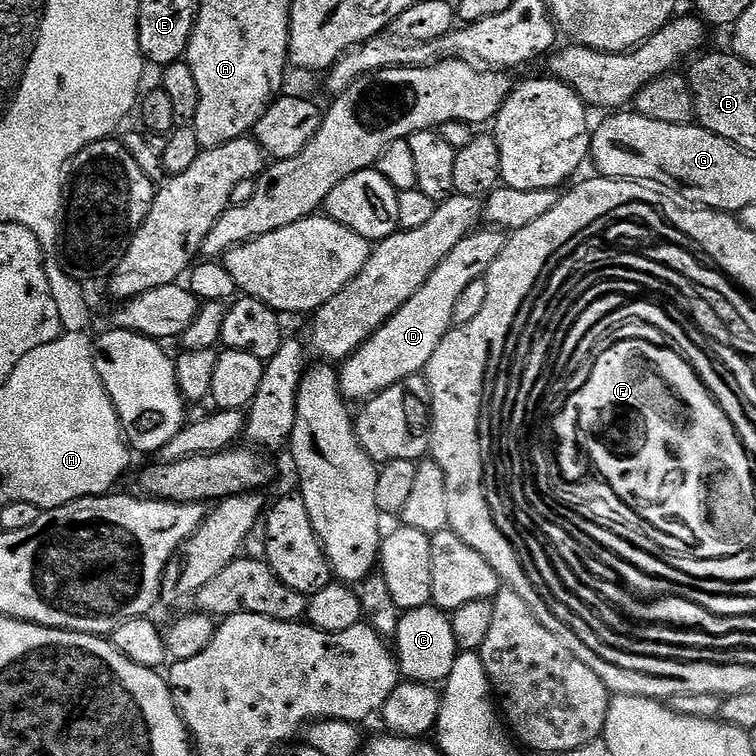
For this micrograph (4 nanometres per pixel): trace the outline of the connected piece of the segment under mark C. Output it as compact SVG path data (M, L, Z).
M432 604L404 612L394 637L394 651L404 680L433 686L447 680L458 655L451 615Z

